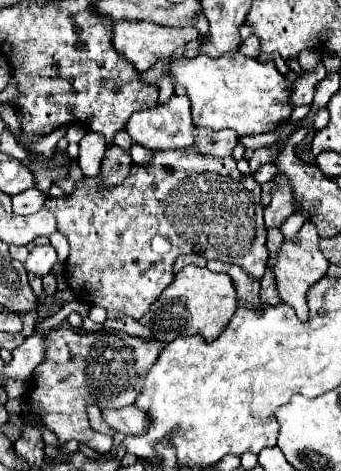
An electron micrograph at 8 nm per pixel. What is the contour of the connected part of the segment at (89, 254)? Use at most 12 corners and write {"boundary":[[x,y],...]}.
{"boundary":[[232,130],[48,198],[66,284],[140,320],[180,254],[268,262]]}

